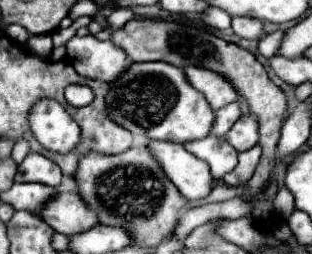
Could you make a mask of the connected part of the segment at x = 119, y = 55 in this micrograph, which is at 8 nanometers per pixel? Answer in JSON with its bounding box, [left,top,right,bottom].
[66,35,132,83]

